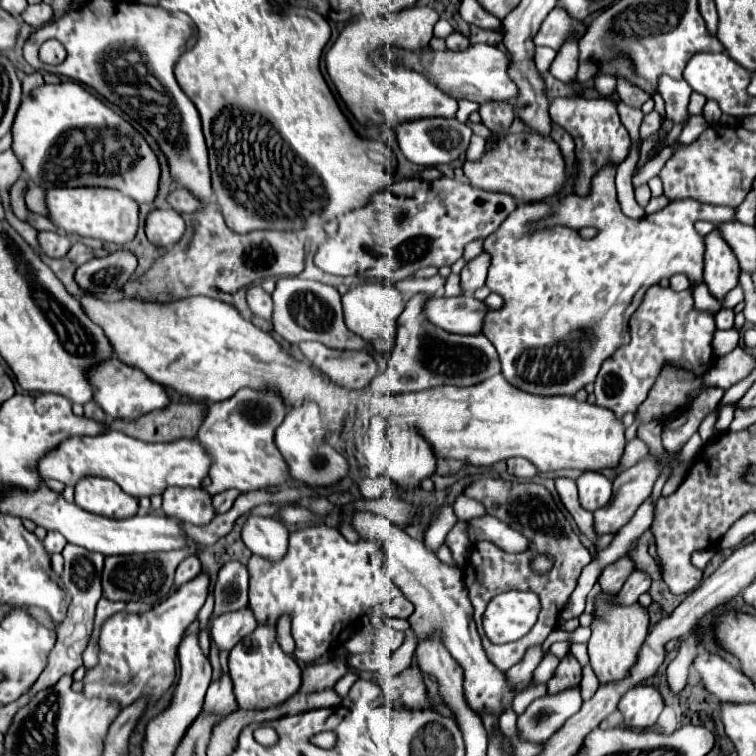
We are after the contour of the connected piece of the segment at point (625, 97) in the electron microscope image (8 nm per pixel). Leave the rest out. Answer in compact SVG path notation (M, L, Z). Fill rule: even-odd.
M619 78L619 80L617 80L617 92L619 92L621 100L623 100L625 104L633 106L633 108L641 108L641 106L651 98L649 92L641 90L639 86L631 84L631 82L625 80L625 78Z

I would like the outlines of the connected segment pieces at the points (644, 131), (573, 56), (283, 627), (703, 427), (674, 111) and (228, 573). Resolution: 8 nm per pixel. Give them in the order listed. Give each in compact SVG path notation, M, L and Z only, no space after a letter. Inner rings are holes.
M653 110L651 114L645 116L645 120L643 120L641 128L639 128L639 136L641 136L641 140L647 140L651 134L655 134L655 132L659 130L659 126L661 126L661 116Z
M567 42L555 56L549 72L561 82L573 82L579 66L579 48L577 42Z
M283 615L277 623L277 642L282 650L287 654L293 654L295 650L295 642L291 636L291 618Z
M711 412L698 428L704 445L710 442L713 436L715 436L715 420L717 420L717 412Z
M659 76L657 92L665 100L667 118L671 118L675 124L683 122L687 118L687 104L691 96L689 84L685 84L685 80L673 80L669 76Z
M227 562L217 576L217 584L213 590L215 610L213 616L221 616L231 610L245 608L247 604L247 568L239 562Z

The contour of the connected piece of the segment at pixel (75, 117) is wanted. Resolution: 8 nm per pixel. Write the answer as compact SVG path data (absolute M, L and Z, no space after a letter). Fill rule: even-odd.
M71 80L61 84L43 84L35 88L29 96L21 100L21 108L17 110L13 128L11 128L13 144L11 150L15 152L17 160L23 166L23 172L31 182L35 182L41 188L63 188L63 186L107 186L117 188L129 198L133 198L137 204L141 202L153 202L157 194L159 184L159 164L151 148L145 144L143 136L137 134L123 118L119 118L111 108L107 108L99 98L95 98L89 90L85 90L81 84L75 84ZM123 138L131 144L135 150L135 156L131 158L131 164L123 168L121 158L121 146Z

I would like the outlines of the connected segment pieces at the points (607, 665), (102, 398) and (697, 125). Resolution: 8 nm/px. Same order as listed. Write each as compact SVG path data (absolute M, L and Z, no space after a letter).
M607 594L597 596L595 620L591 624L593 634L589 640L589 658L591 658L591 668L601 684L623 680L631 672L633 664L637 662L641 644L645 642L647 630L649 630L647 608L643 608L641 604L617 606L613 604L613 596Z
M113 356L113 360L105 360L105 364L97 364L93 372L89 372L89 384L93 384L93 400L103 408L103 412L109 418L121 418L121 420L135 420L151 410L165 408L169 404L169 398L161 384L147 378L141 370L125 366L119 358Z
M693 115L689 118L687 126L683 128L683 132L679 134L677 138L677 144L691 144L693 140L696 140L701 132L705 130L709 124L704 119L703 115Z

